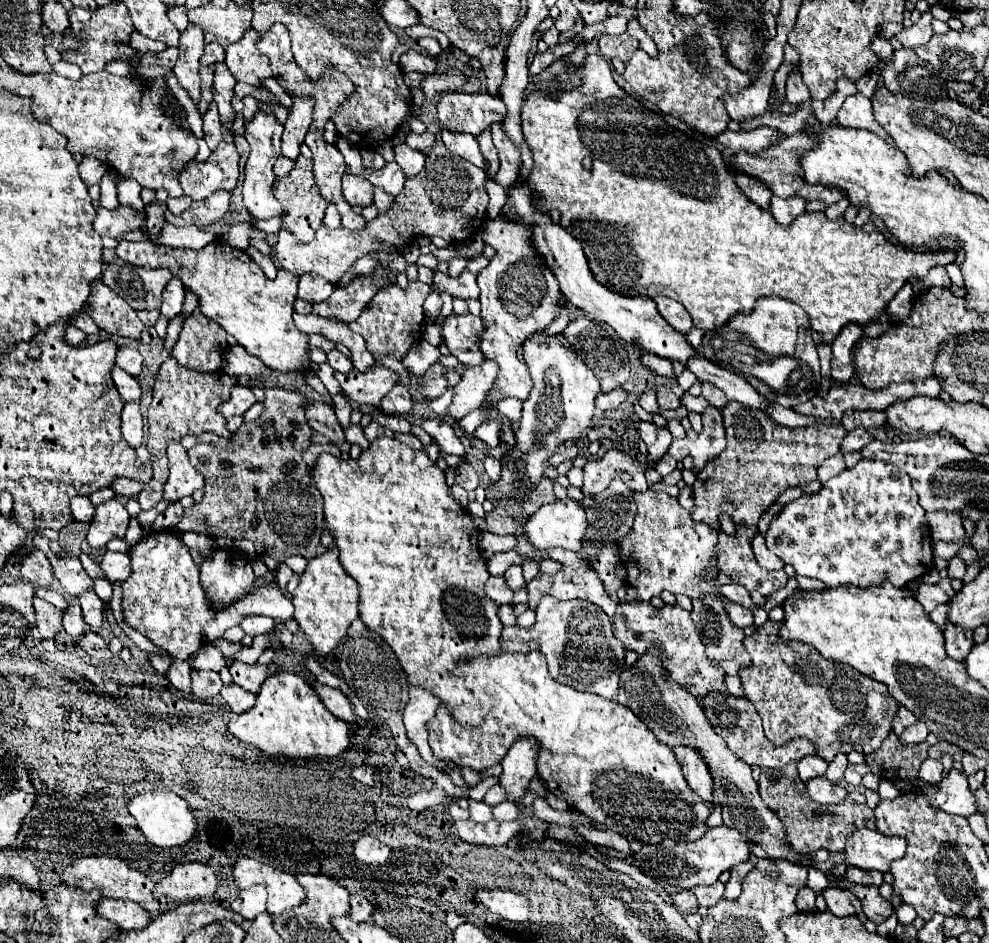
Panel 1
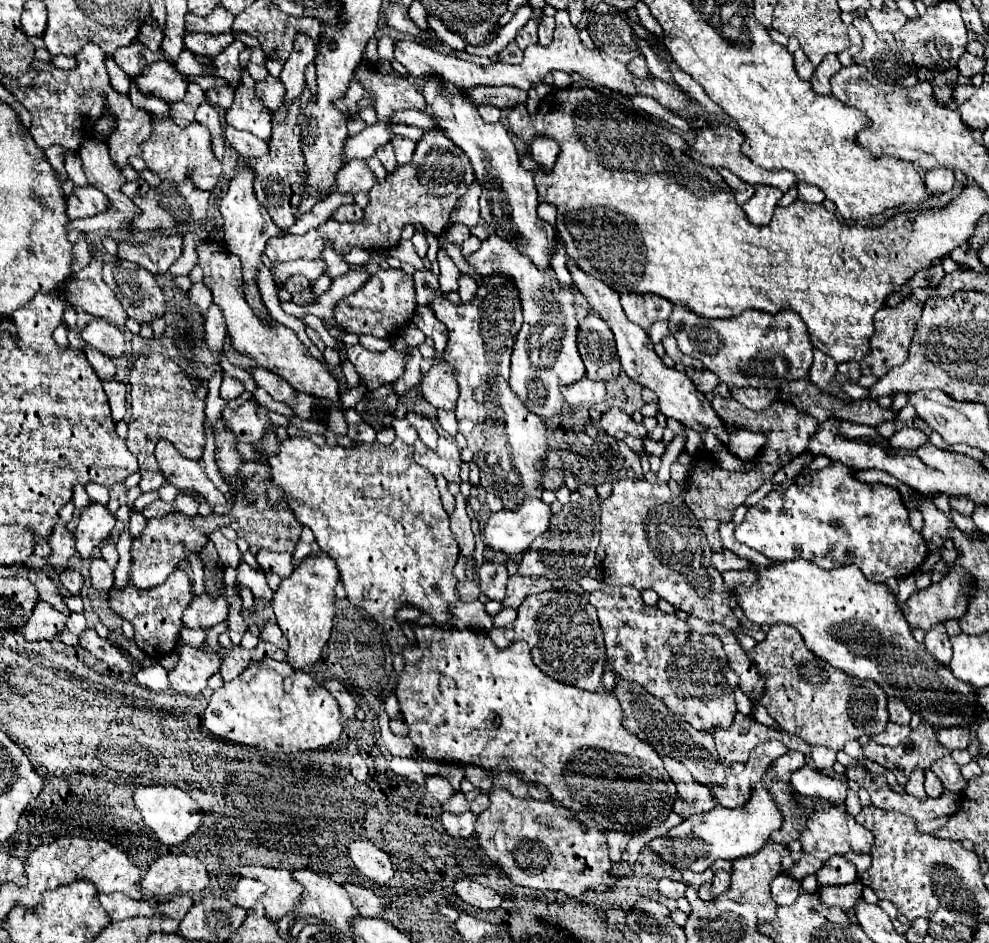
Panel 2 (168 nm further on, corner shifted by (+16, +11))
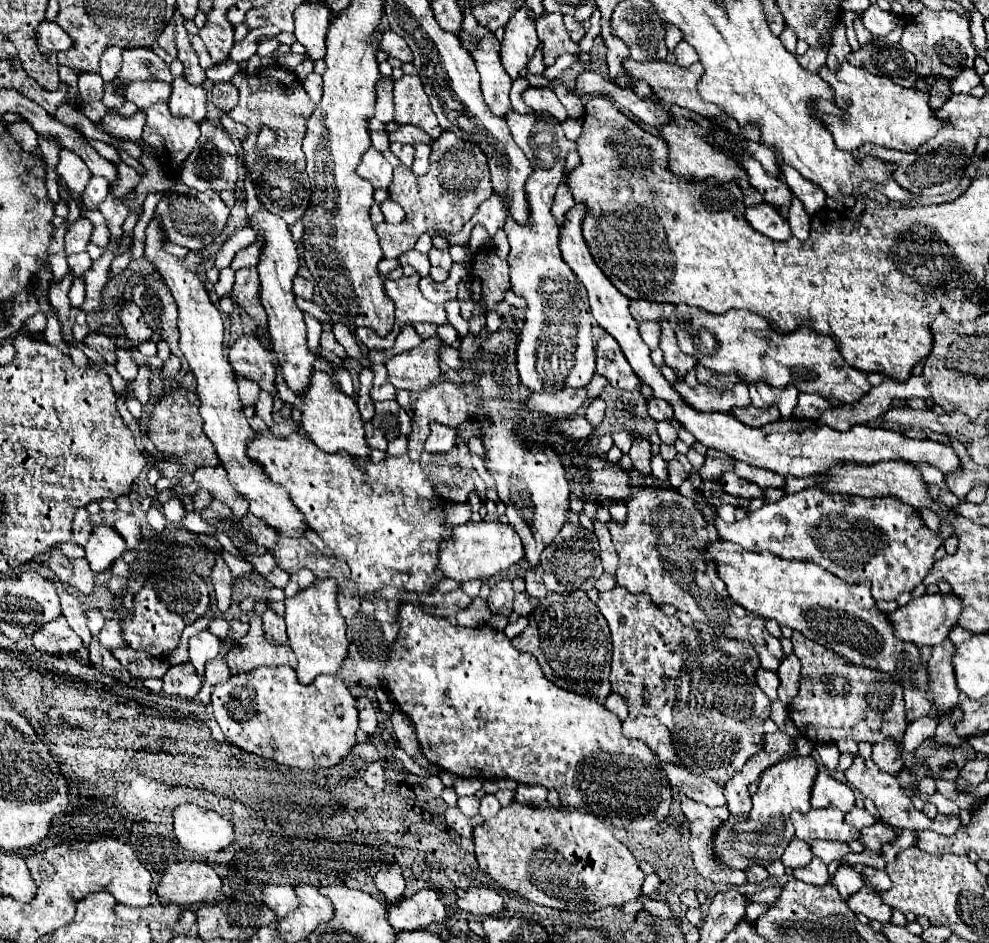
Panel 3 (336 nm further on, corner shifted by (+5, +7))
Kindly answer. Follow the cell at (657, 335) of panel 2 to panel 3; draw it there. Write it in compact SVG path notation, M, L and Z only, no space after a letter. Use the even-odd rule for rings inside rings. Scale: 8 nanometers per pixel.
M641 322L641 324L639 324L639 334L641 334L643 342L645 342L651 350L659 346L659 336L661 336L659 324L653 324L653 322Z

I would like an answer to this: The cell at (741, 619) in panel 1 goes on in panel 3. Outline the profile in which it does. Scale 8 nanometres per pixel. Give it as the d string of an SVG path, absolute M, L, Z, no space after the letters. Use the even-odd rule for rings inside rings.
M641 488L627 500L627 508L629 516L623 526L609 520L609 532L619 556L617 582L633 594L649 594L657 606L671 604L687 612L695 622L711 626L717 636L749 642L757 650L763 668L777 672L785 658L781 642L767 632L761 616L737 618L723 580L711 572L711 564L703 564L701 546L707 544L709 536L703 528L707 522L697 506L671 488Z

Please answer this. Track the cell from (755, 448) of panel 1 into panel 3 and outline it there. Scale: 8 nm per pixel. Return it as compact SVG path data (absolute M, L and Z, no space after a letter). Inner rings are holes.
M745 406L745 408L733 408L733 416L741 420L747 426L765 426L769 422L779 420L779 410L777 406L769 408L755 408L755 406Z

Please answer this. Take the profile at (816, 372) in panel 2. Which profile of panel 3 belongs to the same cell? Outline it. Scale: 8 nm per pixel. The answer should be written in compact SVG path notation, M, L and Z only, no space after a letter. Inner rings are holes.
M799 394L799 404L793 412L795 420L817 420L827 408L831 408L829 400L819 394Z

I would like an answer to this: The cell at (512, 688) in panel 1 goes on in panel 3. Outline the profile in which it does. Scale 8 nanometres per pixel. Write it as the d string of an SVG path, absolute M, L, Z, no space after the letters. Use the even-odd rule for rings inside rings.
M403 602L399 608L399 634L395 638L395 644L389 652L387 658L387 668L385 668L385 688L391 692L391 696L395 698L395 702L399 704L399 708L409 716L409 720L413 718L413 726L417 732L417 740L421 744L421 752L423 756L455 774L455 776L473 776L479 780L489 780L489 778L513 778L521 784L533 786L533 784L541 784L547 790L557 790L559 792L559 800L567 806L567 808L575 808L581 812L591 812L599 818L605 818L611 826L615 828L623 828L627 832L651 832L657 830L665 818L669 816L669 806L671 806L671 786L667 784L667 780L663 780L663 768L659 758L649 750L649 746L641 740L629 740L621 734L621 722L615 714L611 714L605 706L601 706L595 698L589 696L579 696L575 692L567 692L567 690L559 690L555 684L551 684L537 660L531 654L519 652L513 648L511 640L499 632L497 628L485 624L479 628L465 628L459 624L449 622L447 618L439 618L439 616L431 616L425 614L419 606L411 604L411 602Z

